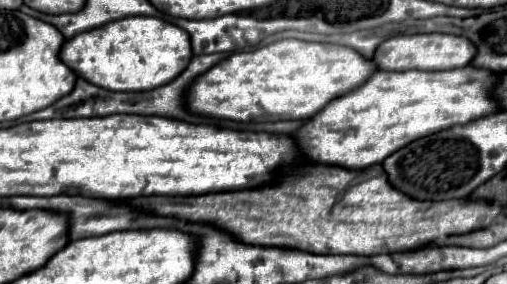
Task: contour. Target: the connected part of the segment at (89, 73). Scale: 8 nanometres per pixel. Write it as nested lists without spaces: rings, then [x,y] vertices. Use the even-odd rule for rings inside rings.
[[[126,17],[122,21],[112,21],[110,25],[102,25],[102,29],[92,29],[80,33],[78,37],[72,37],[62,45],[60,57],[78,77],[90,81],[92,85],[102,85],[102,89],[146,91],[166,85],[168,81],[178,77],[178,73],[182,73],[192,59],[192,45],[190,45],[190,35],[184,29],[160,17]]]

